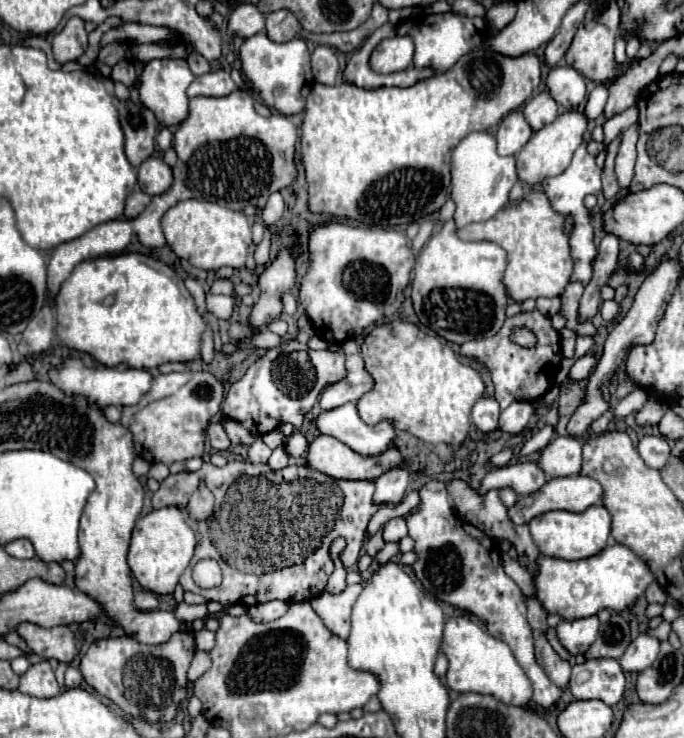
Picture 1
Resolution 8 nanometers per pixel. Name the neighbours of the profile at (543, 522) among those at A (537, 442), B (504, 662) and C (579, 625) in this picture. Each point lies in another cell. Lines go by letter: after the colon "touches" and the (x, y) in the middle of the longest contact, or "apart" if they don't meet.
A: apart
B: apart
C: apart

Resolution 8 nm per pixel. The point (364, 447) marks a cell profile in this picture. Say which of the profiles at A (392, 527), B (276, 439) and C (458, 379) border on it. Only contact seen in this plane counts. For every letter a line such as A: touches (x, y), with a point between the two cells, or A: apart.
A: apart
B: apart
C: touches (374, 423)

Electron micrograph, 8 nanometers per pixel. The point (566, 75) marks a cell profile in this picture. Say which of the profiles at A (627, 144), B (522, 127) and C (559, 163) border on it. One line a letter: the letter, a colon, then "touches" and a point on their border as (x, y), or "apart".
A: apart
B: apart
C: touches (570, 109)

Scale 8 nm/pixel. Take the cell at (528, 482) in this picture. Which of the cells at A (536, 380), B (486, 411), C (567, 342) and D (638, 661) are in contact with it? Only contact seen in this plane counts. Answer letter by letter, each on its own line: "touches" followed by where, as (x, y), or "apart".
A: apart
B: apart
C: apart
D: apart

